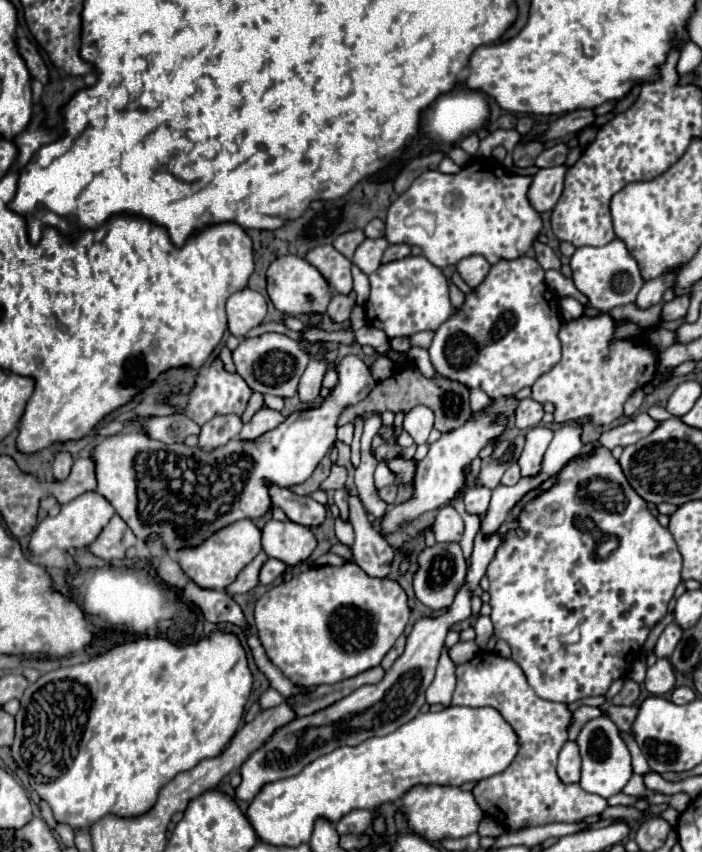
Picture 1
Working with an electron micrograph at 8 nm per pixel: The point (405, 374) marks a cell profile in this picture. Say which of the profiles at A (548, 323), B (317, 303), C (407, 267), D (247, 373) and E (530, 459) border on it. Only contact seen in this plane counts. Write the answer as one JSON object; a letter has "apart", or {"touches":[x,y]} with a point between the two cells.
{"A":{"touches":[454,380]},"B":"apart","C":"apart","D":"apart","E":"apart"}

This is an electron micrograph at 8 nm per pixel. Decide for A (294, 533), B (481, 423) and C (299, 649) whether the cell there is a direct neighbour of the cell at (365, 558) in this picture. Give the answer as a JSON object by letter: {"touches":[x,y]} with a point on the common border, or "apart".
{"A":"apart","B":{"touches":[381,534]},"C":{"touches":[368,573]}}

